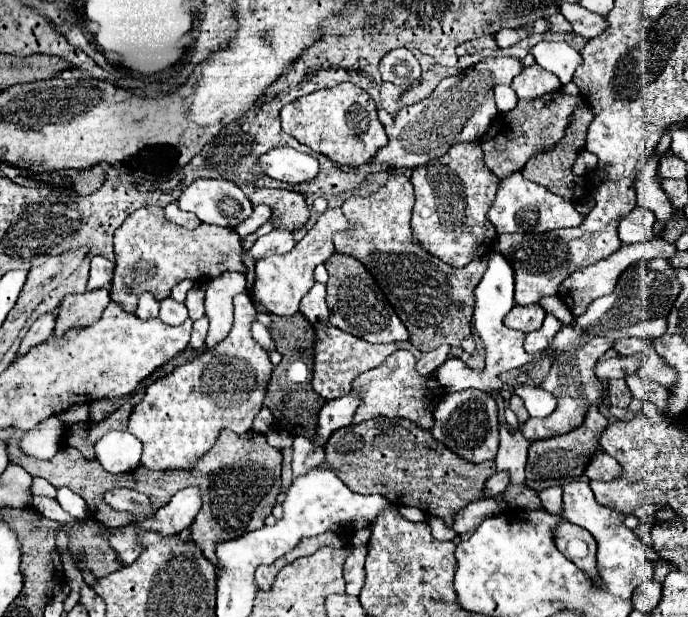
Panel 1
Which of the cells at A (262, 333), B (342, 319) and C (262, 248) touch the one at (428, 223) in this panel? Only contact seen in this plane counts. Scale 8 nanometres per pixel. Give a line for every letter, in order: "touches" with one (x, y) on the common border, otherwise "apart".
A: apart
B: apart
C: apart

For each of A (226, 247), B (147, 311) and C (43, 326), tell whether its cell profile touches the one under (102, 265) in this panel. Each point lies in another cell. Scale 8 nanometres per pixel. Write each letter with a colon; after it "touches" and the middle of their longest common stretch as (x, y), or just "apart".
A: touches (113, 275)
B: apart
C: apart

